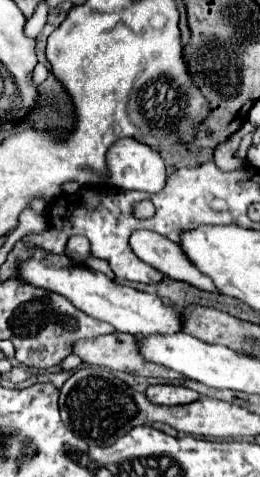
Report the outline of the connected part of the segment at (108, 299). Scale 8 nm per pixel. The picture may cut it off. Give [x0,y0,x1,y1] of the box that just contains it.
[19,252,183,336]

